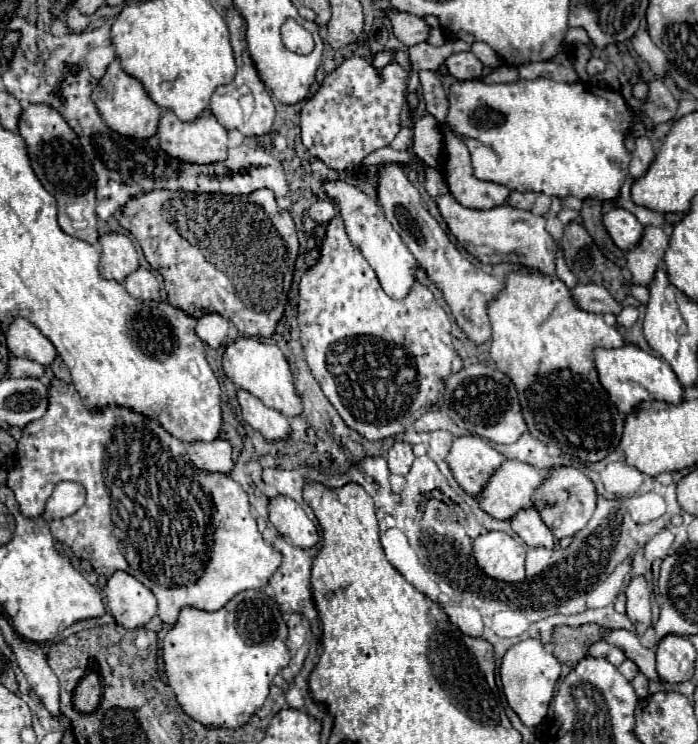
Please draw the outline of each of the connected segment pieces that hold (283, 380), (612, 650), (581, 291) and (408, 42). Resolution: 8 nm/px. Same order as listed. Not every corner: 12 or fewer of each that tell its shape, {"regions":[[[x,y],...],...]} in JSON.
{"regions":[[[237,338],[223,370],[235,386],[293,418],[303,412],[277,344]],[[599,640],[589,648],[589,656],[605,658],[613,666],[625,662],[617,646]],[[577,284],[571,298],[581,310],[619,314],[623,308],[603,286]],[[385,10],[405,46],[427,40],[429,26],[399,10]]]}

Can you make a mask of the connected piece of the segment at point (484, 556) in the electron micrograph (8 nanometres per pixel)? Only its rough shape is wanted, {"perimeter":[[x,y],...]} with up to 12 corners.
{"perimeter":[[505,532],[475,538],[473,556],[495,580],[525,578],[525,546]]}

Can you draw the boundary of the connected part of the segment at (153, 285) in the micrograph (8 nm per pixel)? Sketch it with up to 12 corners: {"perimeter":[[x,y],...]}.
{"perimeter":[[139,268],[123,286],[137,300],[161,300],[153,272]]}

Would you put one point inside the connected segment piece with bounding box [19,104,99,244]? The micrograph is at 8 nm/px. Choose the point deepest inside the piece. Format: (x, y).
(57, 159)

